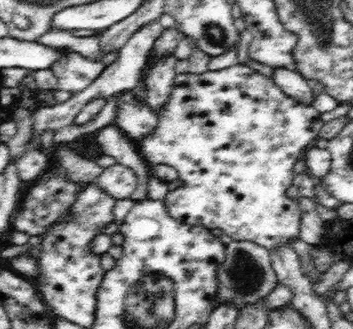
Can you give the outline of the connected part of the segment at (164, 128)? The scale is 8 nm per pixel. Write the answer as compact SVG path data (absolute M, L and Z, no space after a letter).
M239 63L217 71L207 70L201 74L189 72L177 74L168 101L156 114L158 115L157 127L154 127L151 133L140 137L136 141L136 145L142 158L149 166L169 165L177 170L178 179L181 180L181 183L184 183L184 186L180 189L172 191L166 200L165 204L169 216L191 226L205 227L209 231L219 229L223 234L231 237L232 241L251 241L269 251L275 251L281 245L290 244L293 239L300 237L301 219L304 213L299 208L298 201L287 196L287 190L293 185L293 180L296 177L293 172L295 163L304 159L309 143L313 143L315 139L320 137L319 131L321 131L324 124L319 117L321 115L320 111L309 104L301 103L299 100L289 97L272 78Z

